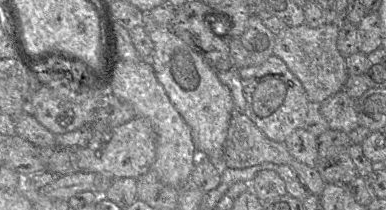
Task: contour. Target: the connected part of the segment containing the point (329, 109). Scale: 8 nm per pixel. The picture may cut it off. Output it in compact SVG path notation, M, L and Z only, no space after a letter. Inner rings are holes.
M339 91L318 105L330 129L349 134L360 126L355 100L345 92Z

